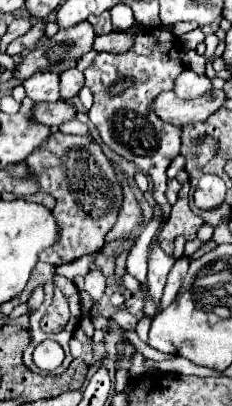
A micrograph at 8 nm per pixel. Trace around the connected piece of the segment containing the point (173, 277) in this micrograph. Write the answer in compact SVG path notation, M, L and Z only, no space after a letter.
M182 256L182 258L176 260L174 268L168 274L168 284L166 284L166 290L162 294L162 306L160 308L166 308L176 298L176 294L178 294L178 290L182 286L182 280L186 276L186 272L188 272L188 258Z

